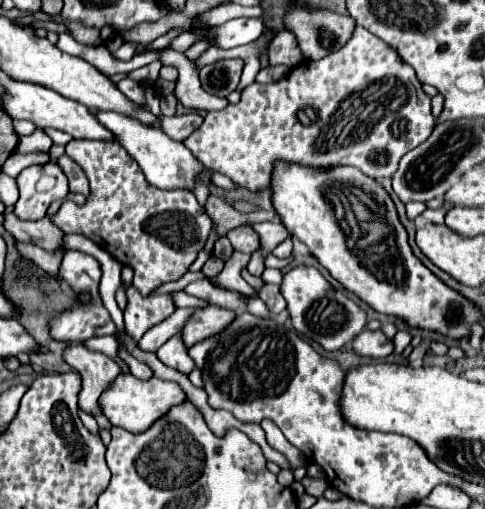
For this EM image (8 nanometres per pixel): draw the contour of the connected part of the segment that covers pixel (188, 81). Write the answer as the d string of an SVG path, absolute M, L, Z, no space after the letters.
M165 48L165 50L167 50L167 52L163 54L161 62L179 68L179 82L177 82L173 94L177 96L177 100L179 100L185 108L211 112L211 110L225 108L225 106L229 104L225 98L211 96L211 94L207 94L207 92L201 88L201 82L199 82L199 76L197 76L197 70L195 70L195 64L193 64L193 62L189 62L183 54L175 54L175 52L169 50L169 48Z

